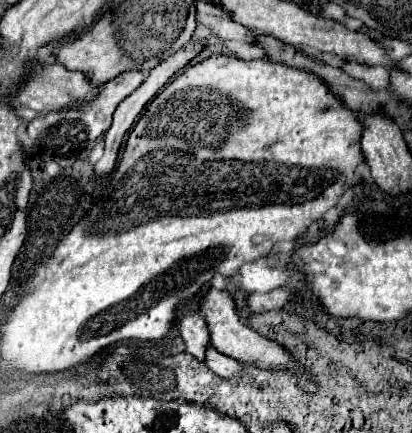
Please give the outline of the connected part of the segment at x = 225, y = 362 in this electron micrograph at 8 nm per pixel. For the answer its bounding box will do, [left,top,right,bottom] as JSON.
[205,347,241,379]

